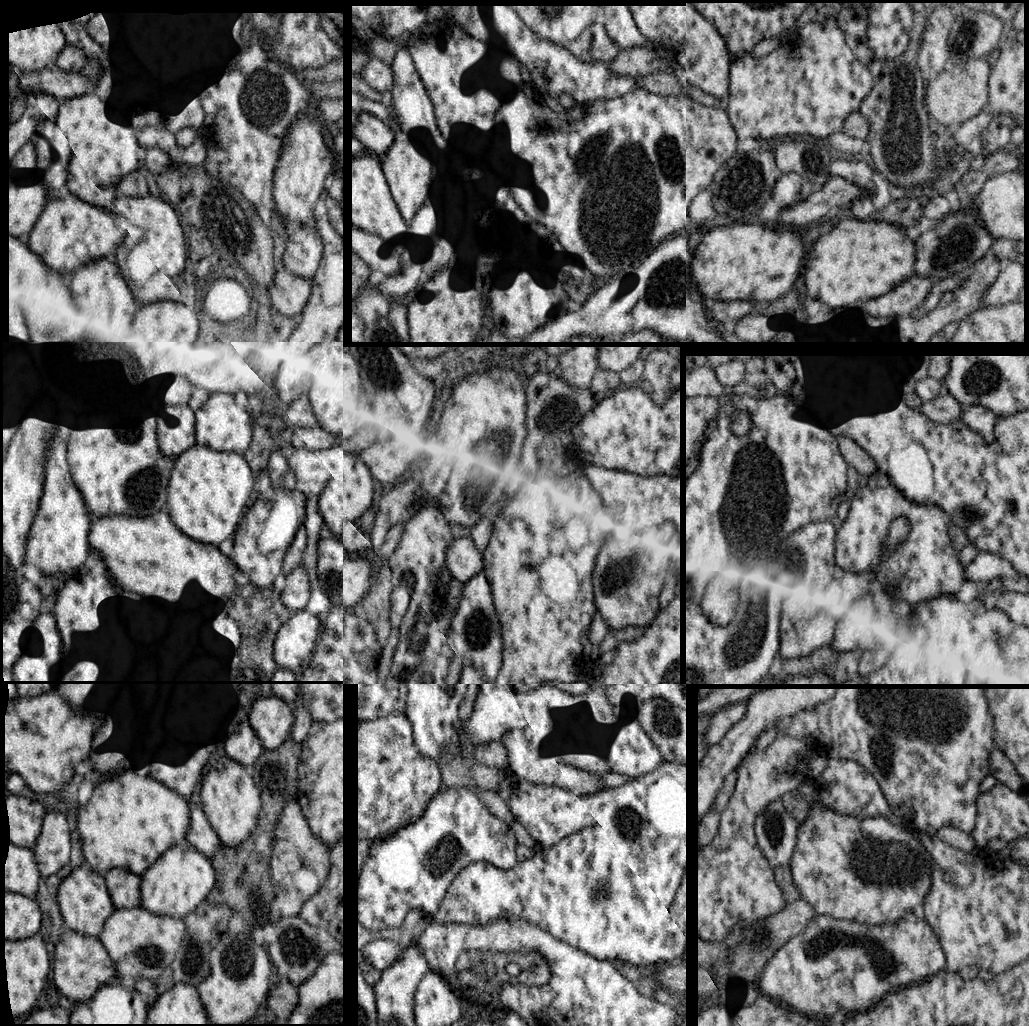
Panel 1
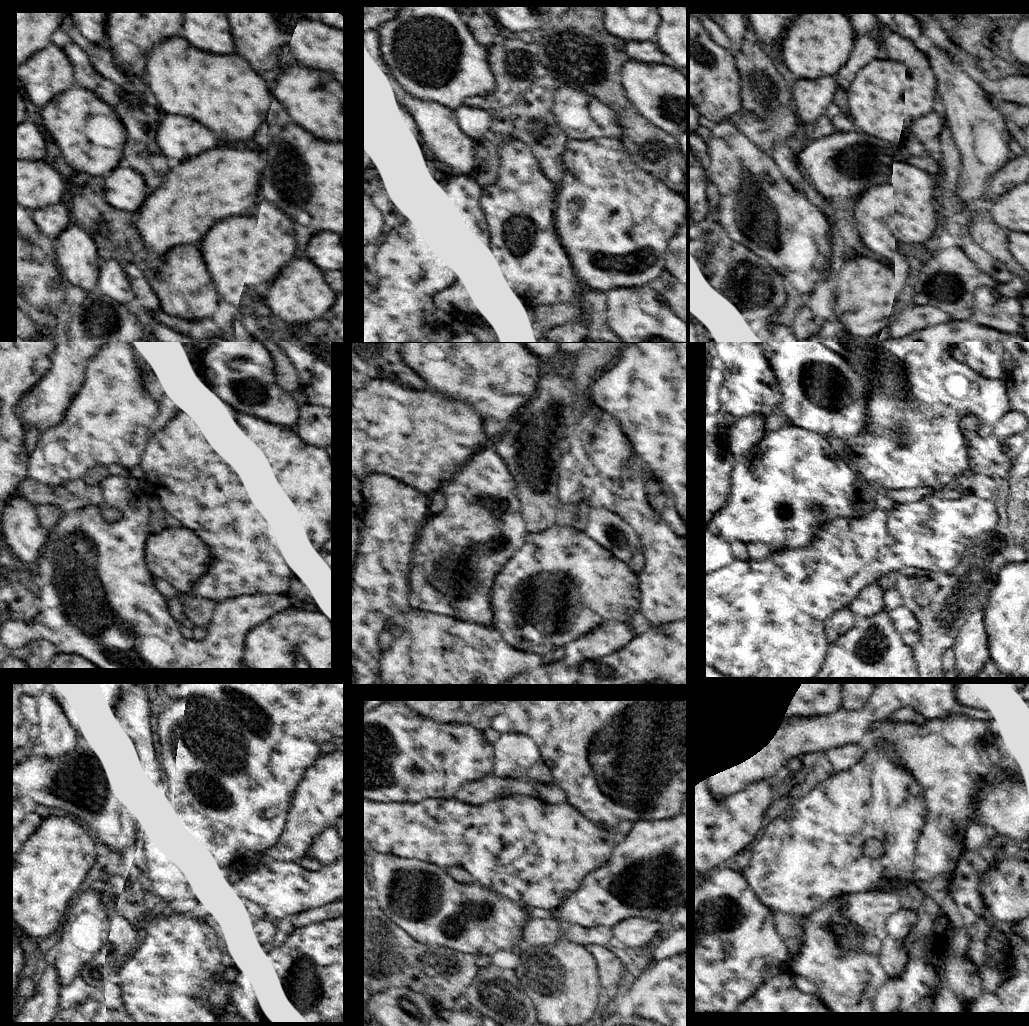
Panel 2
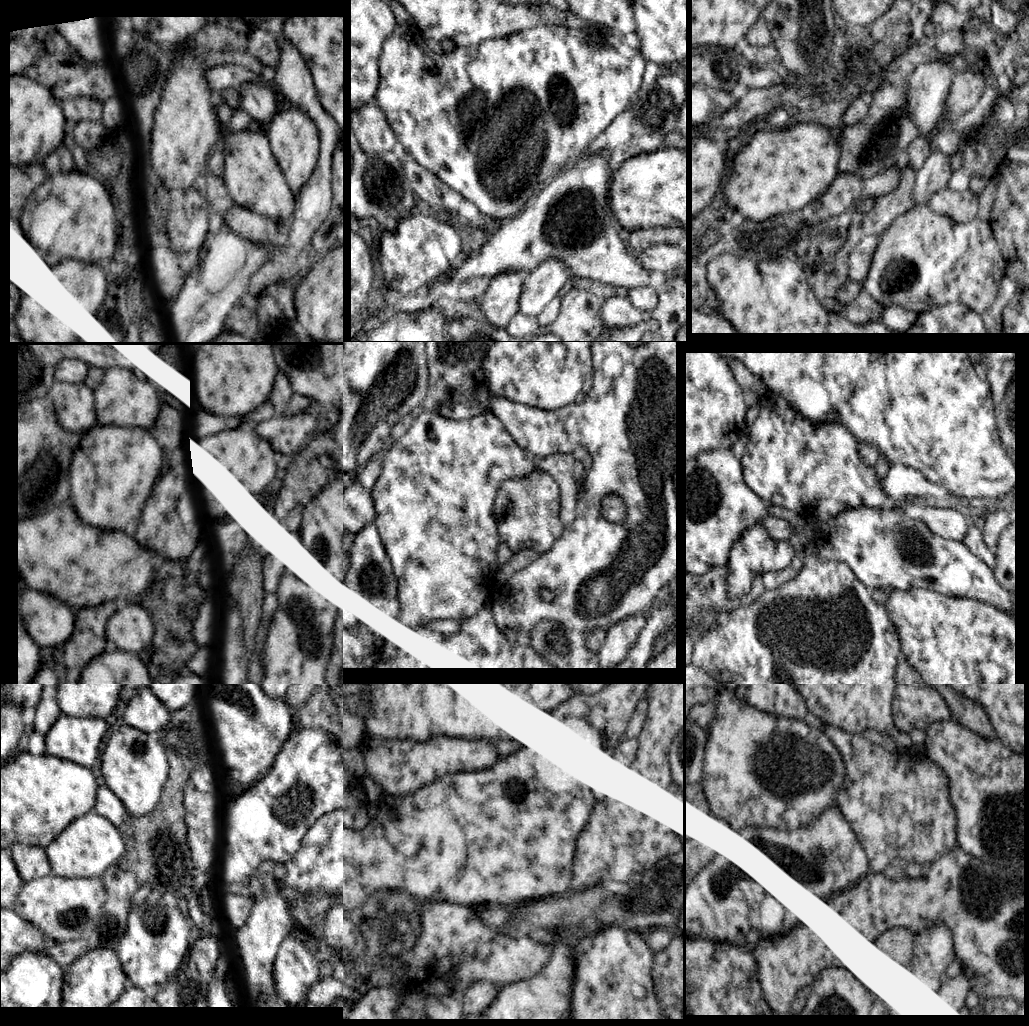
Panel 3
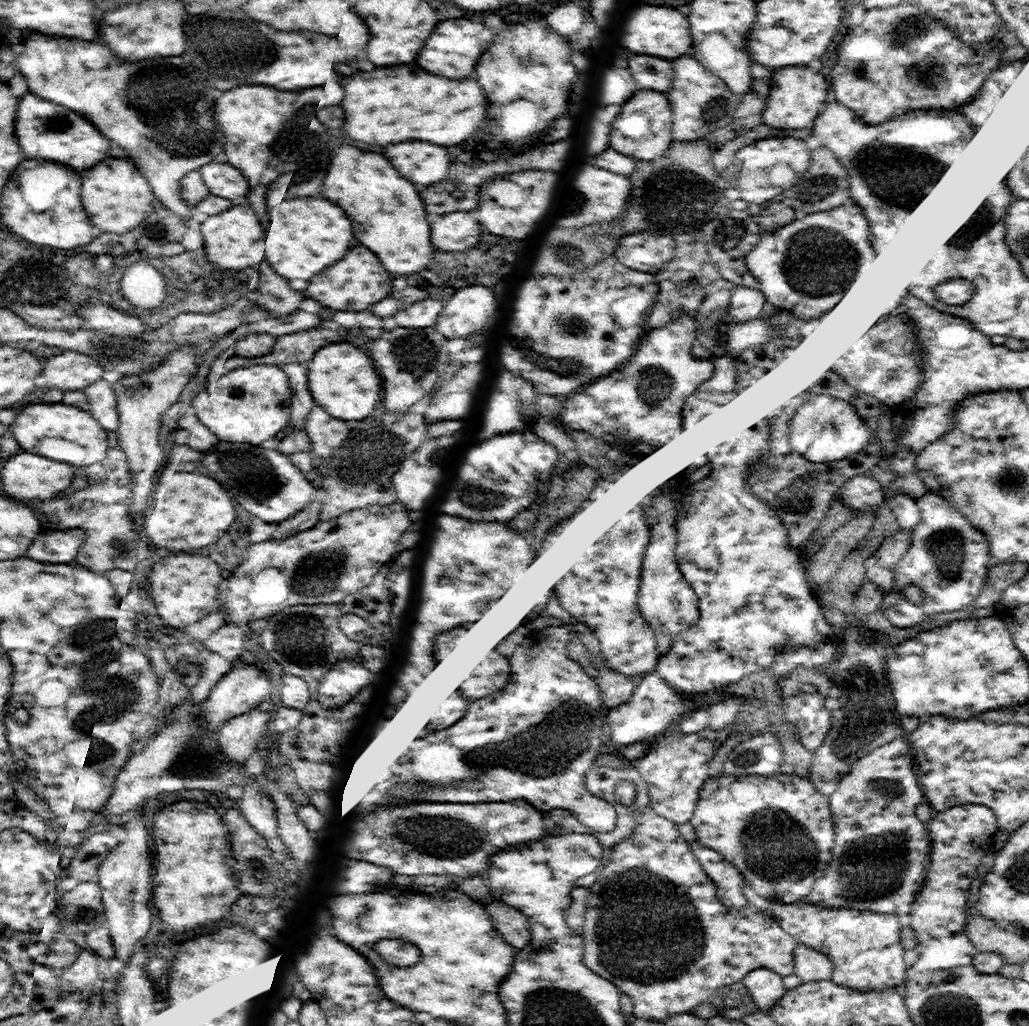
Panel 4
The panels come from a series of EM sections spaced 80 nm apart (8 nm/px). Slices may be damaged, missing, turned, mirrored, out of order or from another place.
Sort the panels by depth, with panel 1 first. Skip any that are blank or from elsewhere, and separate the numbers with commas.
1, 3, 2, 4

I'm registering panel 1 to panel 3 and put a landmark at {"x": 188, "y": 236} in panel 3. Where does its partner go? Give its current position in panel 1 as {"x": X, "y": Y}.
{"x": 306, "y": 256}

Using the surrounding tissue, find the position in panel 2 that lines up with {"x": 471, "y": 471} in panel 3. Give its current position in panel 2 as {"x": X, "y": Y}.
{"x": 254, "y": 545}

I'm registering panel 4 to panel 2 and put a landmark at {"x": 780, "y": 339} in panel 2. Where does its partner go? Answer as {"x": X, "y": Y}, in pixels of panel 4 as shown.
{"x": 250, "y": 671}

